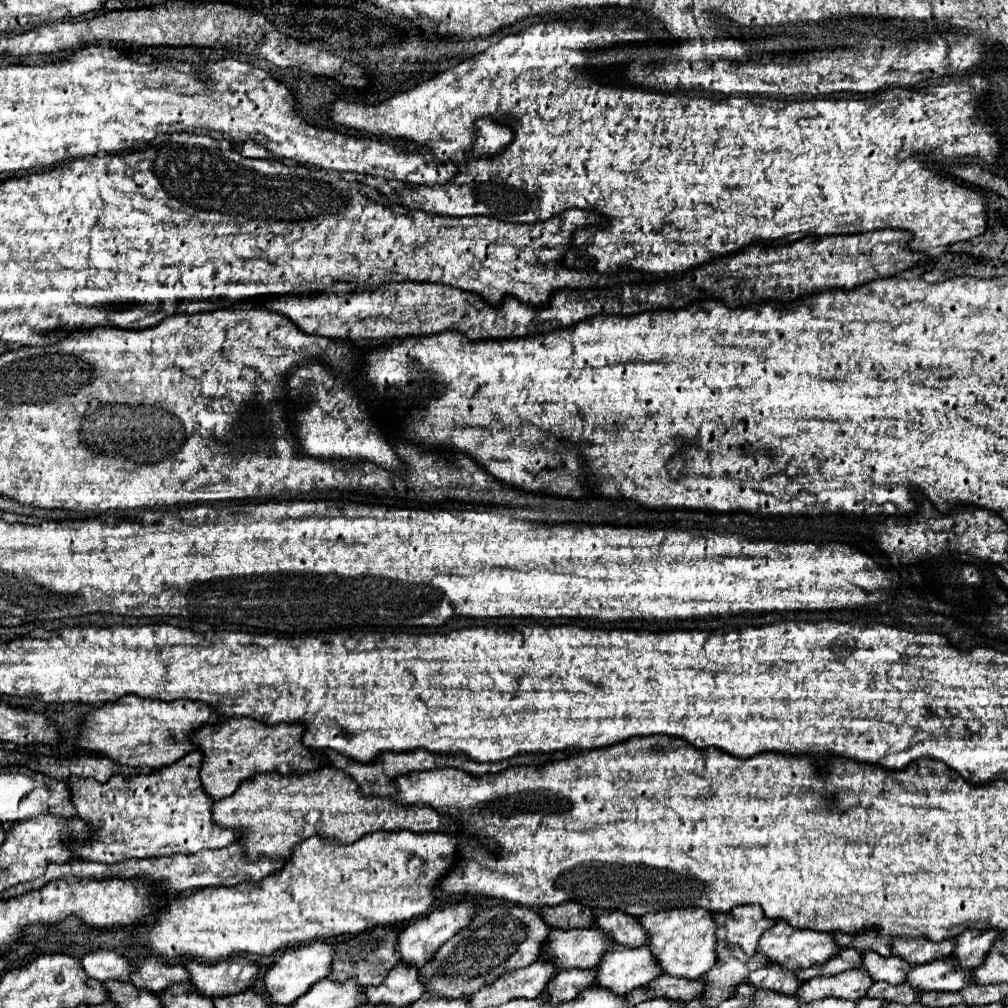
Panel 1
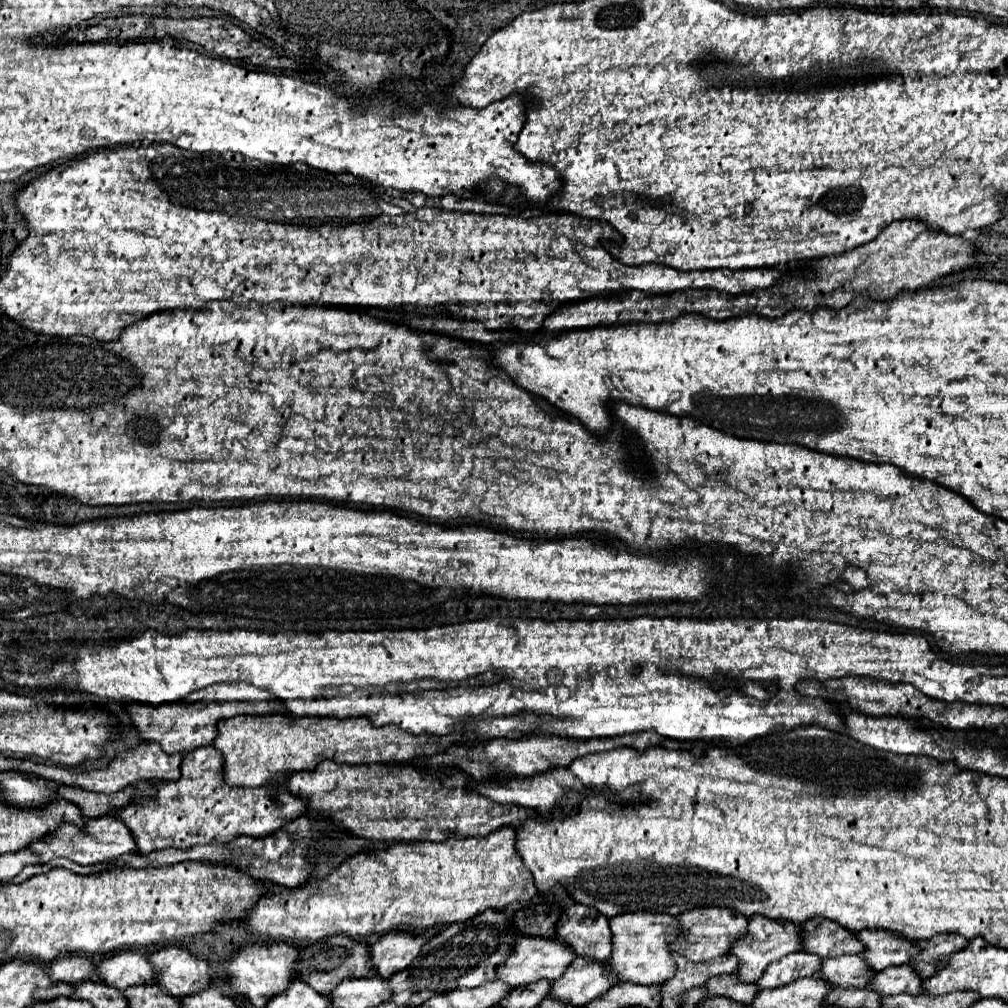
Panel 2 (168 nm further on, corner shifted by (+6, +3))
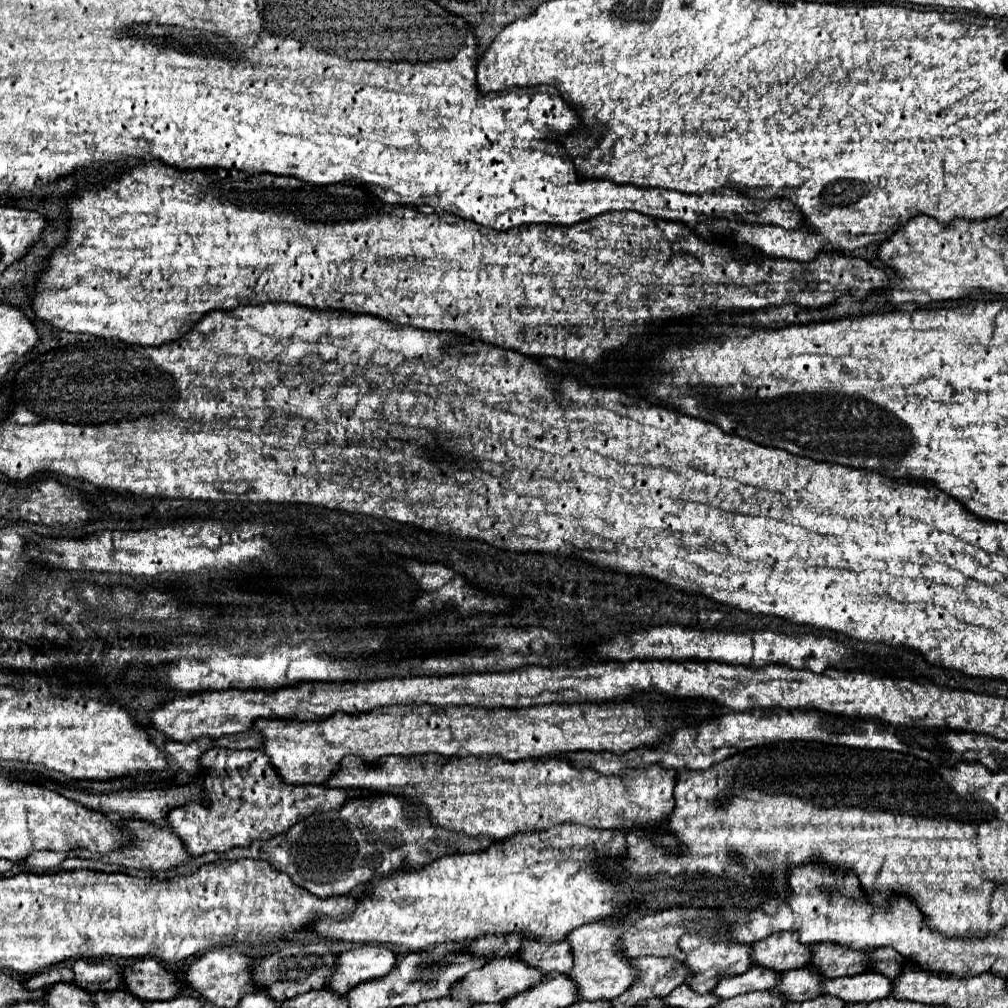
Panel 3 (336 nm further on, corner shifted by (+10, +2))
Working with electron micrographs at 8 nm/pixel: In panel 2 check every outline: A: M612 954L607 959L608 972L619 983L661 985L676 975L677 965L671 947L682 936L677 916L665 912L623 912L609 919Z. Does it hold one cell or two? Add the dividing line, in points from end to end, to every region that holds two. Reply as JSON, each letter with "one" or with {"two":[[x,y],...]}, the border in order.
{"A":"one"}

